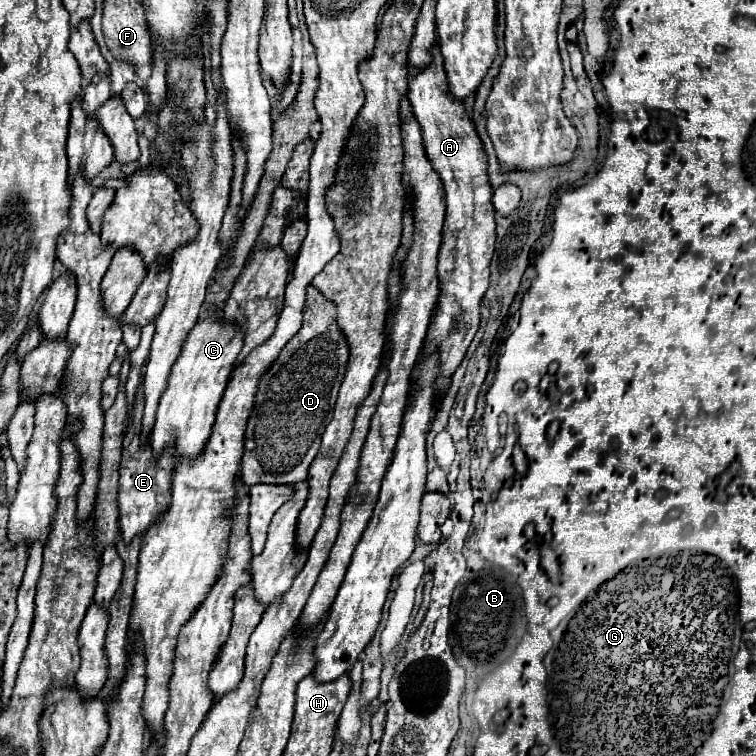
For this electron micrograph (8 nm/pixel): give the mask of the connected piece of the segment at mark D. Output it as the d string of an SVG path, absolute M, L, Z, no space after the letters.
M316 287L306 289L306 305L302 309L302 329L294 335L274 361L270 369L260 377L256 401L248 419L246 429L246 443L244 443L244 457L242 457L242 481L246 485L256 483L298 483L304 481L308 475L308 467L318 453L320 437L330 423L334 403L338 397L338 381L342 383L346 361L348 361L348 343L336 325L336 305L328 301Z

